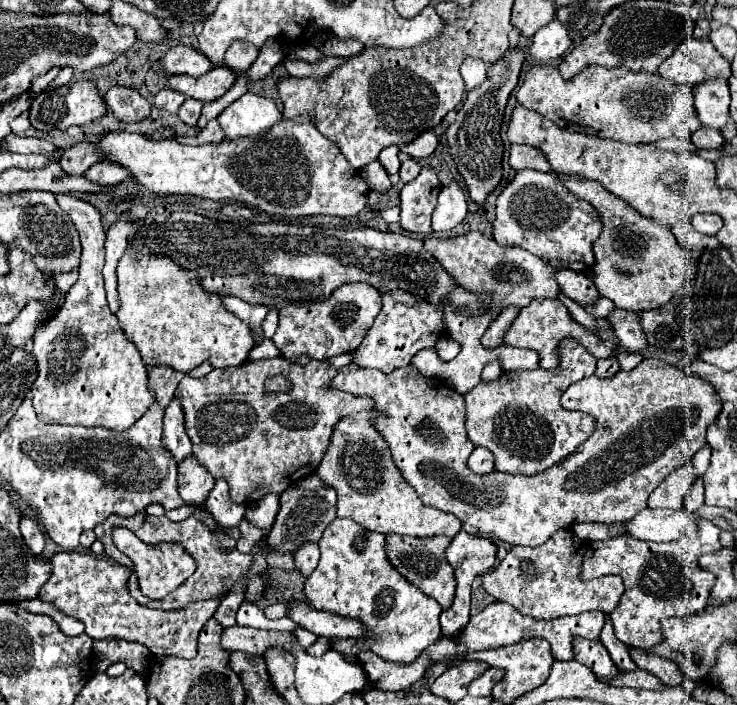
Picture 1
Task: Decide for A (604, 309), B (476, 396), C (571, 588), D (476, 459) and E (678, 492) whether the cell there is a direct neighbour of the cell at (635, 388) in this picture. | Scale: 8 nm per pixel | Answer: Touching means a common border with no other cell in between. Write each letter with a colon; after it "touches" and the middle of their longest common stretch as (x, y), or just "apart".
A: apart
B: touches (577, 447)
C: touches (544, 542)
D: touches (471, 469)
E: touches (663, 480)

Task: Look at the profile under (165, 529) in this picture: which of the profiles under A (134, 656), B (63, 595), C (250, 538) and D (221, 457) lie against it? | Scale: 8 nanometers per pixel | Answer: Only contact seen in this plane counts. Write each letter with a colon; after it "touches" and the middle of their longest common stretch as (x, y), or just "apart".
A: apart
B: touches (150, 606)
C: touches (242, 552)
D: apart

